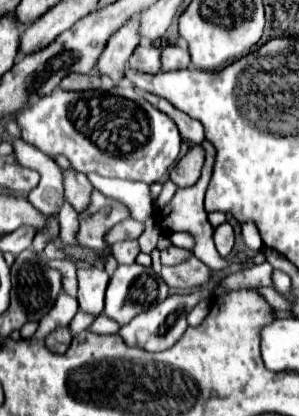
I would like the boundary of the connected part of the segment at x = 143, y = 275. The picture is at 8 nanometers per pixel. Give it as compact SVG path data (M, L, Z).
M130 264L130 266L118 266L112 276L110 276L110 284L106 290L106 306L104 306L104 314L118 322L120 326L128 324L134 316L158 306L160 302L164 302L168 298L170 290L166 286L166 282L152 270L140 264Z

